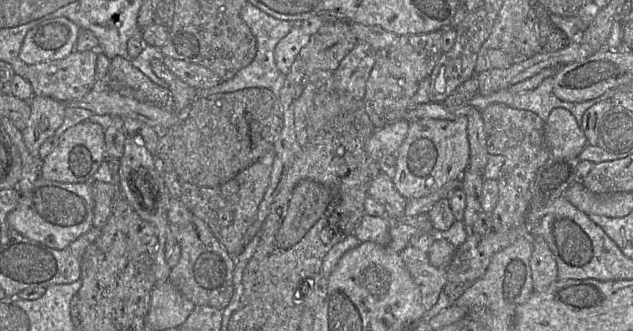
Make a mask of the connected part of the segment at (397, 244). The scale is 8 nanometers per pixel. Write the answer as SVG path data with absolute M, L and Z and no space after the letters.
M428 214L391 220L388 247L400 253L414 236L429 232L434 230Z

